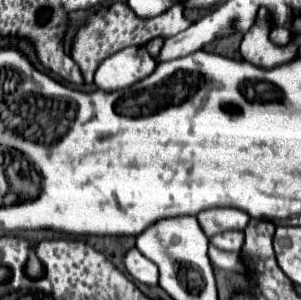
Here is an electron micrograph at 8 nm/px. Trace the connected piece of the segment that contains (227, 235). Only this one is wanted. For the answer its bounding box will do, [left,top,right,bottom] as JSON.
[211,231,241,251]

